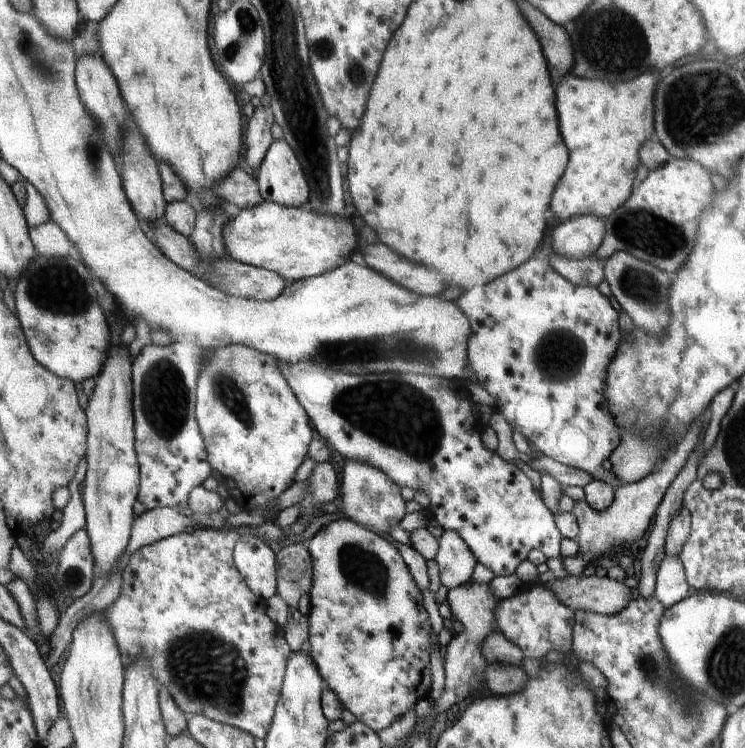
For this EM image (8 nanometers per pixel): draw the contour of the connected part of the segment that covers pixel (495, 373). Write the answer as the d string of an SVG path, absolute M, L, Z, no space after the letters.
M533 258L522 263L520 267L514 268L514 272L502 275L492 282L480 282L484 286L478 288L467 288L455 304L469 316L473 324L473 334L469 340L468 362L473 372L476 374L478 384L494 398L492 412L498 412L504 416L505 420L512 426L513 430L518 430L528 440L536 450L542 452L547 457L556 462L565 464L572 468L584 470L592 476L593 479L606 481L609 485L617 487L620 485L614 472L610 471L610 455L613 454L616 447L621 444L621 431L614 422L613 412L609 406L609 370L613 366L614 359L617 358L620 344L620 312L614 308L614 300L602 292L602 288L594 286L578 286L570 284L569 280L554 272L550 263L540 258Z

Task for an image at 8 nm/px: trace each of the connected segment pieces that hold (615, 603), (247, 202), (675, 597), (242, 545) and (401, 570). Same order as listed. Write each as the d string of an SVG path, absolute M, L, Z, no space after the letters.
M567 575L546 583L554 596L573 610L618 614L632 600L630 588L623 582L598 576Z
M234 168L232 172L220 184L216 184L222 200L230 202L244 210L244 208L254 208L258 204L264 202L264 198L260 196L260 188L254 176L246 173L241 168Z
M665 554L664 560L657 570L655 596L665 608L670 608L680 600L692 593L684 572L680 554L678 556L668 556Z
M244 531L234 544L233 561L248 588L268 602L277 594L277 557L273 546L251 531Z
M340 518L323 526L305 545L312 556L312 588L309 593L310 609L307 614L309 655L313 657L314 664L317 665L318 672L321 673L326 686L338 695L343 710L348 710L354 714L357 721L369 725L376 732L384 731L394 720L402 718L408 710L412 710L420 702L418 688L422 682L422 672L428 668L428 654L430 654L430 618L428 618L428 612L423 603L423 592L416 588L400 552L392 544L388 544L382 538L382 534L375 533L365 525L358 524L351 519Z

